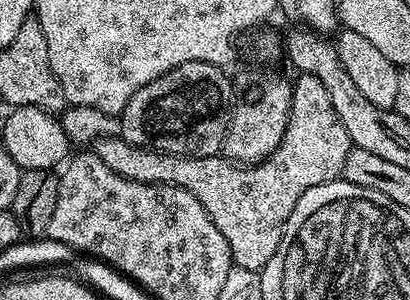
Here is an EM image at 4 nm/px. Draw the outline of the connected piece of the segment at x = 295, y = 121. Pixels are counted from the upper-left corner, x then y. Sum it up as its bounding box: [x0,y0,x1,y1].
[92,73,352,271]

